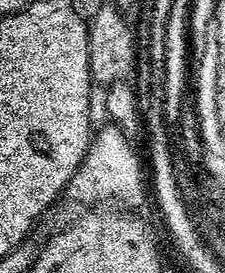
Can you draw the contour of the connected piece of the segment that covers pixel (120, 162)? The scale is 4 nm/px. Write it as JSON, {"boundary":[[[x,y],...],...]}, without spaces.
{"boundary":[[[112,123],[96,128],[91,138],[91,145],[83,157],[83,162],[79,164],[77,171],[69,179],[65,197],[68,197],[75,205],[83,205],[82,207],[98,206],[100,204],[98,201],[116,201],[114,203],[116,206],[124,207],[129,211],[137,211],[133,209],[141,208],[143,205],[143,169],[145,173],[145,165],[144,162],[143,165],[139,162],[139,157],[135,154],[130,139],[132,138],[126,132]]]}

